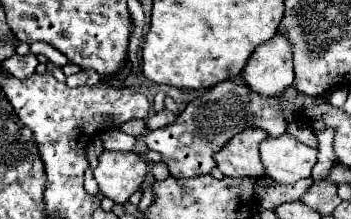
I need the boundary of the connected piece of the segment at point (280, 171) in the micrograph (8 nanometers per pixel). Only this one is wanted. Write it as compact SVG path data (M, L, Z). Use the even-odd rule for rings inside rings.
M282 135L276 139L268 137L260 143L260 157L264 163L266 175L278 183L296 183L304 177L310 177L310 171L316 165L316 155L318 155L318 151L314 147L308 147L300 141L296 141L292 135Z

